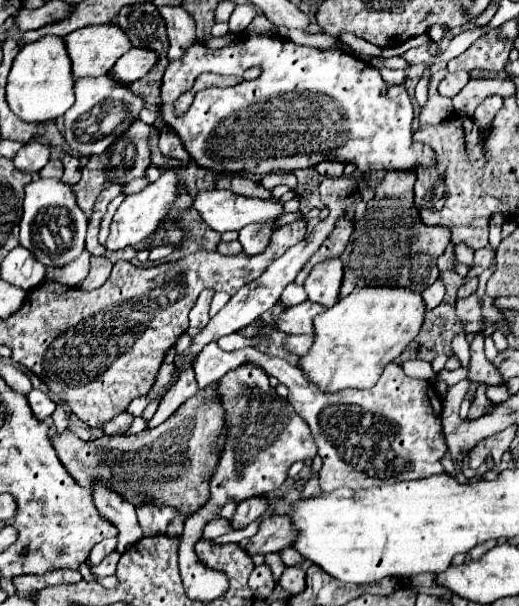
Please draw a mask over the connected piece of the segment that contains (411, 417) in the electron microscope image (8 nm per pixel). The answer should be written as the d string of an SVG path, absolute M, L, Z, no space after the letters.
M212 341L194 361L198 389L208 387L242 363L260 365L268 371L268 375L276 377L290 389L288 401L294 405L296 413L306 419L324 463L320 469L320 489L324 493L338 487L360 491L380 485L394 485L444 471L440 463L446 453L446 443L440 435L442 401L432 383L404 375L398 363L388 365L380 381L370 389L342 389L336 393L326 393L320 391L316 383L308 381L302 369L290 365L286 359L268 357L258 349L228 353Z

